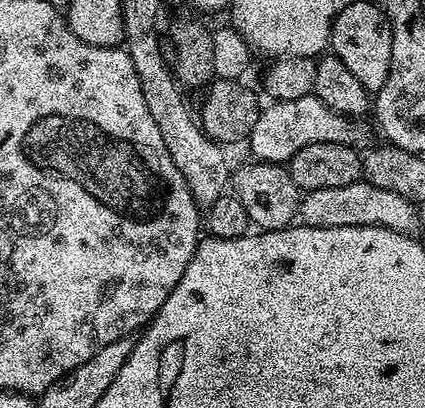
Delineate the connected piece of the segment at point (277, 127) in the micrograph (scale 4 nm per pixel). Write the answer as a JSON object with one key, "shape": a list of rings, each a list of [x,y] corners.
{"shape":[[[313,95],[300,99],[276,101],[259,112],[256,127],[252,127],[248,138],[250,153],[255,162],[269,161],[271,163],[286,163],[300,147],[312,143],[336,143],[337,145],[357,146],[362,137],[361,124],[352,123],[351,118],[343,113],[337,113],[327,107],[319,97]]]}

